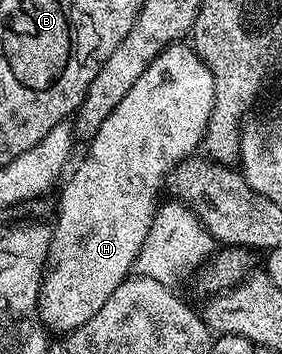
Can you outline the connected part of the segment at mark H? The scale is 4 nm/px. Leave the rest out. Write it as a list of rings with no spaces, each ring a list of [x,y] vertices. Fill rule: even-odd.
[[[177,43],[163,49],[156,56],[154,63],[150,63],[150,67],[146,67],[146,71],[142,71],[138,83],[134,83],[134,87],[130,87],[130,91],[126,91],[122,103],[118,103],[118,107],[114,107],[114,111],[110,111],[110,115],[106,115],[106,123],[102,123],[102,127],[98,127],[98,131],[87,142],[88,154],[81,159],[80,166],[76,170],[74,170],[75,168],[71,170],[72,178],[68,182],[66,182],[67,180],[63,182],[65,185],[64,190],[60,193],[60,206],[56,209],[56,225],[51,226],[52,238],[48,248],[48,258],[44,264],[44,277],[40,280],[40,322],[45,329],[56,335],[73,333],[78,327],[82,327],[82,323],[86,323],[86,319],[94,319],[94,315],[98,315],[102,303],[106,303],[106,299],[110,299],[110,295],[114,295],[117,287],[133,272],[136,257],[142,251],[142,243],[146,243],[146,235],[150,231],[152,221],[156,218],[156,210],[161,204],[160,188],[163,185],[165,188],[166,175],[171,174],[181,161],[188,160],[201,148],[204,132],[210,123],[210,115],[214,111],[215,98],[214,75],[210,75],[210,67],[206,67],[206,63],[197,55],[191,44]]]

